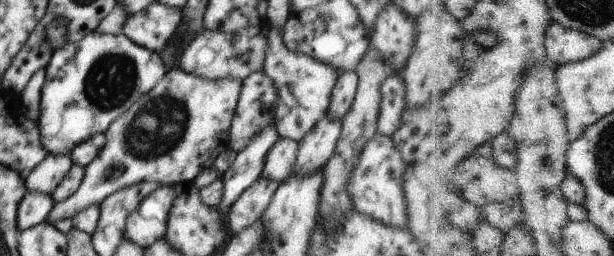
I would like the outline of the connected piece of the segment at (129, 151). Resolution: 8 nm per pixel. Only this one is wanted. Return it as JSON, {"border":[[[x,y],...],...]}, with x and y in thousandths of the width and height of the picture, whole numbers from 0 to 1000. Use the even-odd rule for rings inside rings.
{"border":[[[293,266],[274,270],[270,293],[238,371],[233,371],[202,449],[189,461],[173,508],[171,563],[138,656],[130,730],[104,785],[90,797],[78,871],[88,879],[104,848],[117,855],[148,801],[163,801],[176,766],[223,715],[257,715],[287,727],[316,711],[331,660],[340,656],[373,574],[373,504],[396,336],[394,309],[366,301],[340,313],[301,281]]]}

